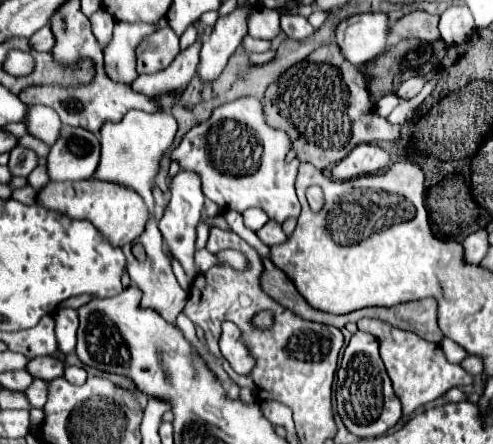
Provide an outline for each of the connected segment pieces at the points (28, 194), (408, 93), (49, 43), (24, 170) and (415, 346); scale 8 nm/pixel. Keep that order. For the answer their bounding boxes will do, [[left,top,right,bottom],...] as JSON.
[[13,186,35,204],[395,76,425,100],[29,26,55,52],[9,148,37,176],[357,318,473,416]]

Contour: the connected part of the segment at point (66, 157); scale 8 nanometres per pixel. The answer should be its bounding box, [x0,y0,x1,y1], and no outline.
[47,126,99,180]

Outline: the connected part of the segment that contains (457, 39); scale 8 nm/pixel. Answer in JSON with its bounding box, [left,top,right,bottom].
[439,6,475,44]

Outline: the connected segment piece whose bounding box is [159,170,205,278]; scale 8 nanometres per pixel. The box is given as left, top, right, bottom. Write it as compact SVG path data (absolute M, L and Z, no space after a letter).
M179 170L173 178L169 178L169 190L171 190L171 200L165 208L163 218L159 220L159 230L163 234L165 246L173 252L173 256L181 262L185 272L195 278L197 270L193 266L193 254L195 254L195 228L201 222L201 212L203 212L203 192L201 192L201 182L195 172L189 170Z

